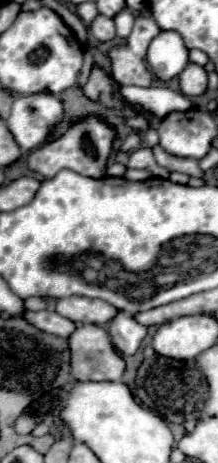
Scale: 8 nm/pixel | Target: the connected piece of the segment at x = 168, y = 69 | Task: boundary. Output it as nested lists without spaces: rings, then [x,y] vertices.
[[[161,32],[155,36],[147,48],[147,64],[161,82],[179,76],[189,64],[189,50],[183,38],[175,32]]]

